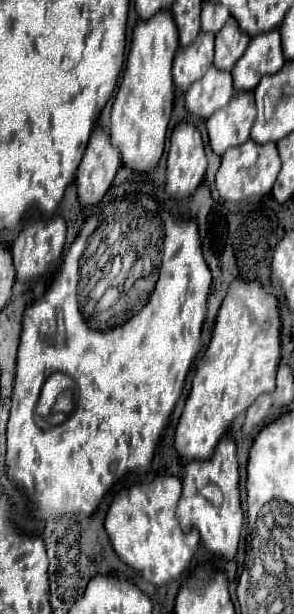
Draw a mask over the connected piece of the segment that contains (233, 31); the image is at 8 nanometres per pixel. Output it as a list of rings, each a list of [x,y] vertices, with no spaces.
[[[235,17],[223,25],[219,33],[215,33],[215,59],[213,65],[223,71],[231,71],[235,61],[245,53],[249,45],[249,35],[239,27]]]

